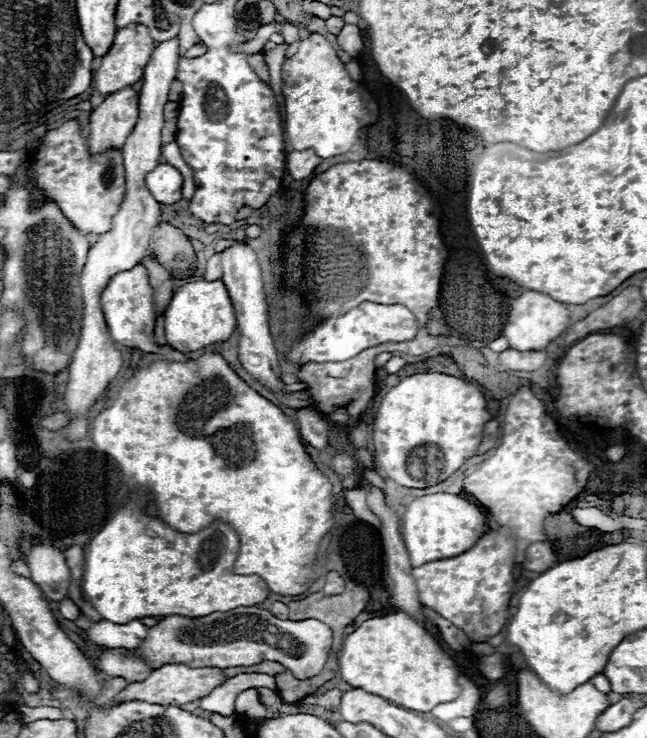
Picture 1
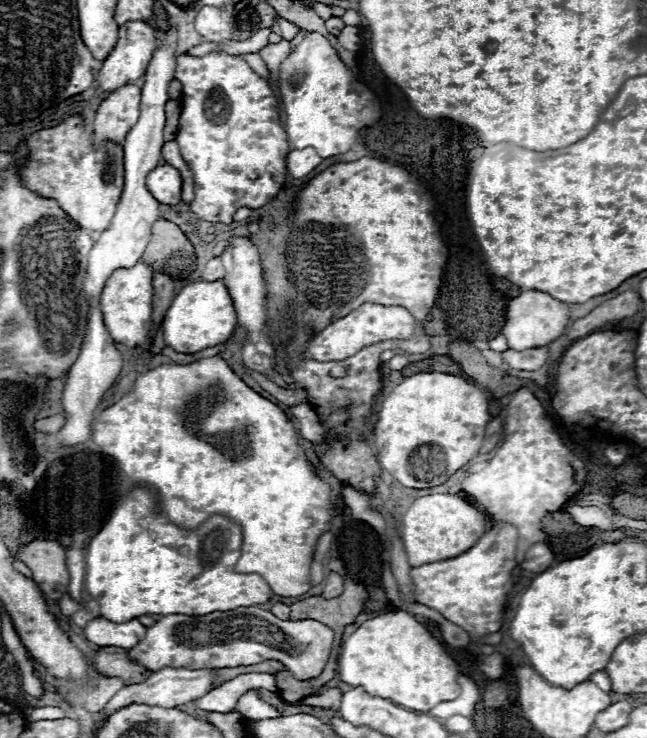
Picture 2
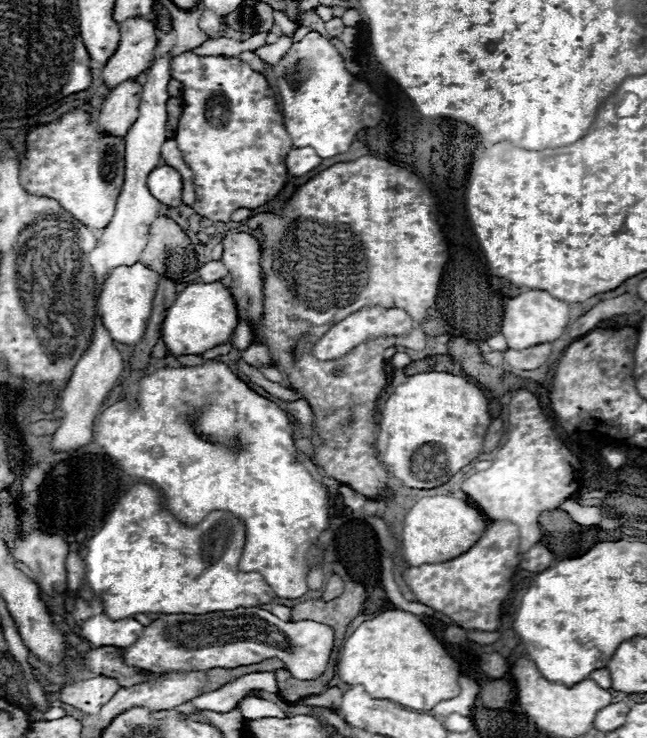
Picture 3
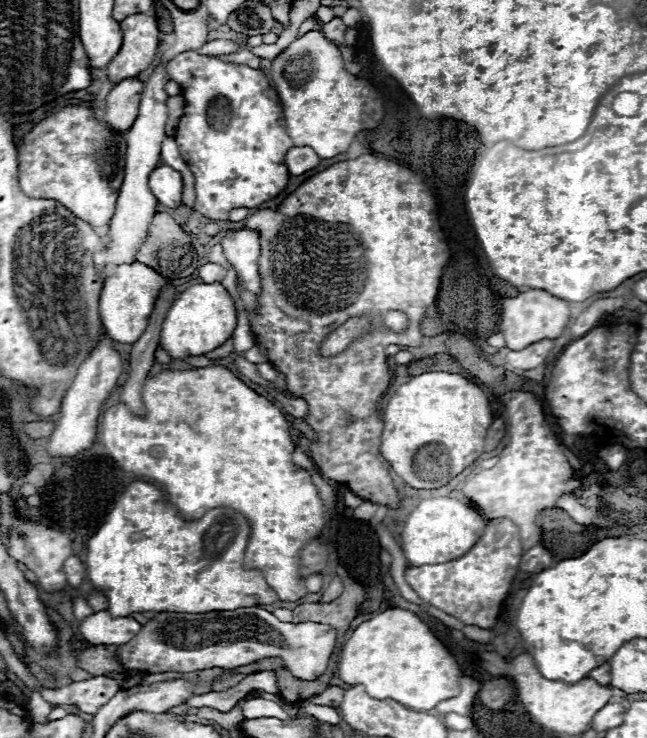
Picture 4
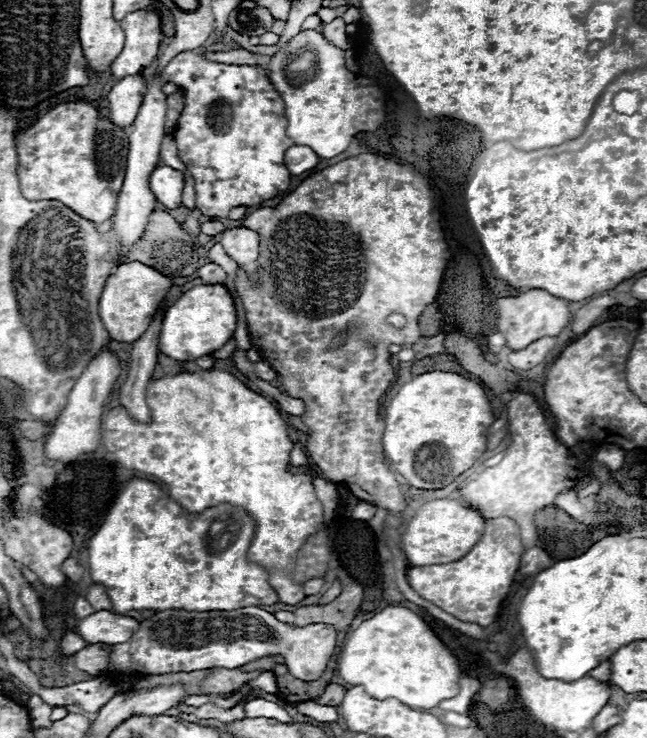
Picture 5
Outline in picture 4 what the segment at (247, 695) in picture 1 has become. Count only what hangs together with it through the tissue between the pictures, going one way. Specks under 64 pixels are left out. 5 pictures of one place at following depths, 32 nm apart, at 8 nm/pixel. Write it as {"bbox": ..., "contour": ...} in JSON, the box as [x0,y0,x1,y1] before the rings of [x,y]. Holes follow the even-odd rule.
{"bbox":[242,696,290,720],"contour":[[[248,696],[242,702],[242,714],[244,718],[252,720],[252,718],[278,718],[278,720],[288,720],[290,716],[276,704],[258,696]]]}

